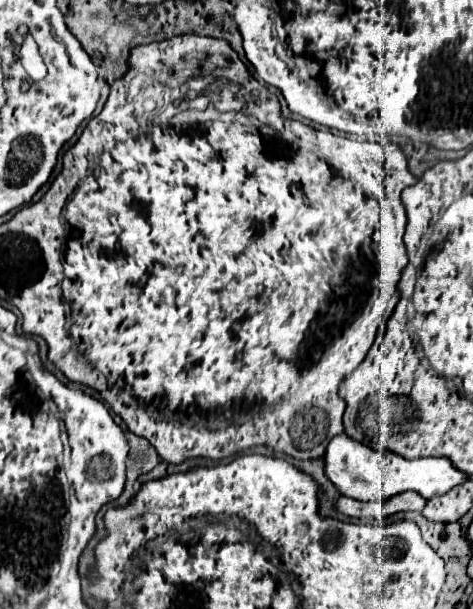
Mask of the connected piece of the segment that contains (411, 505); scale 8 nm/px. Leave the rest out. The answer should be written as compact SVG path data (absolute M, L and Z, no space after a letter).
M403 492L395 498L389 498L385 500L385 510L387 514L395 514L395 512L401 512L401 510L417 510L421 512L421 508L427 504L427 500L415 492Z

